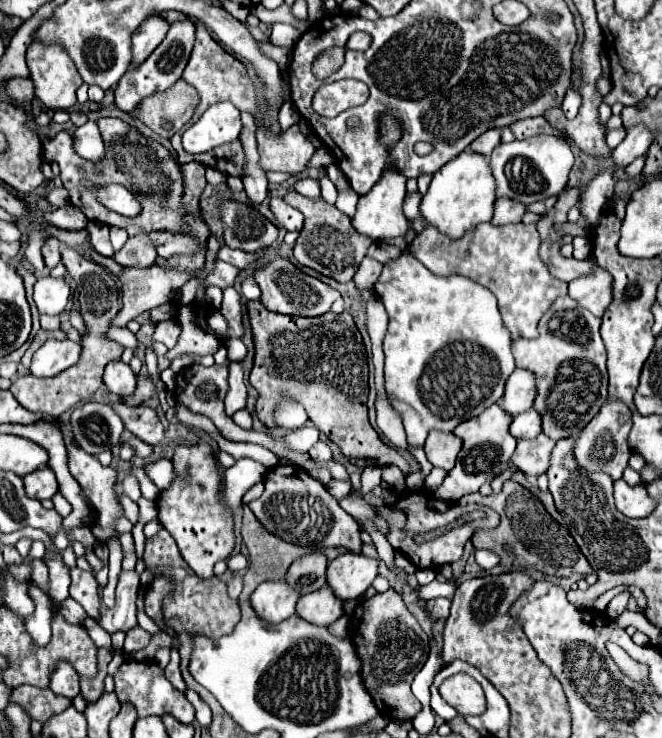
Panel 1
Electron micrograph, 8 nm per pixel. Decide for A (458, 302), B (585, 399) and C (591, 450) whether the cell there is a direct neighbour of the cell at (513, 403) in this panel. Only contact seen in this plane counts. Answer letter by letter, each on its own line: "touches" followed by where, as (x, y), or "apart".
A: touches (505, 384)
B: touches (535, 381)
C: apart

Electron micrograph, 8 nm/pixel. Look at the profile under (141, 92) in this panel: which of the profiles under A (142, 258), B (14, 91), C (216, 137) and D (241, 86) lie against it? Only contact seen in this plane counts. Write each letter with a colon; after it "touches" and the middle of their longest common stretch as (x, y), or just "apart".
A: apart
B: apart
C: apart
D: touches (191, 50)

